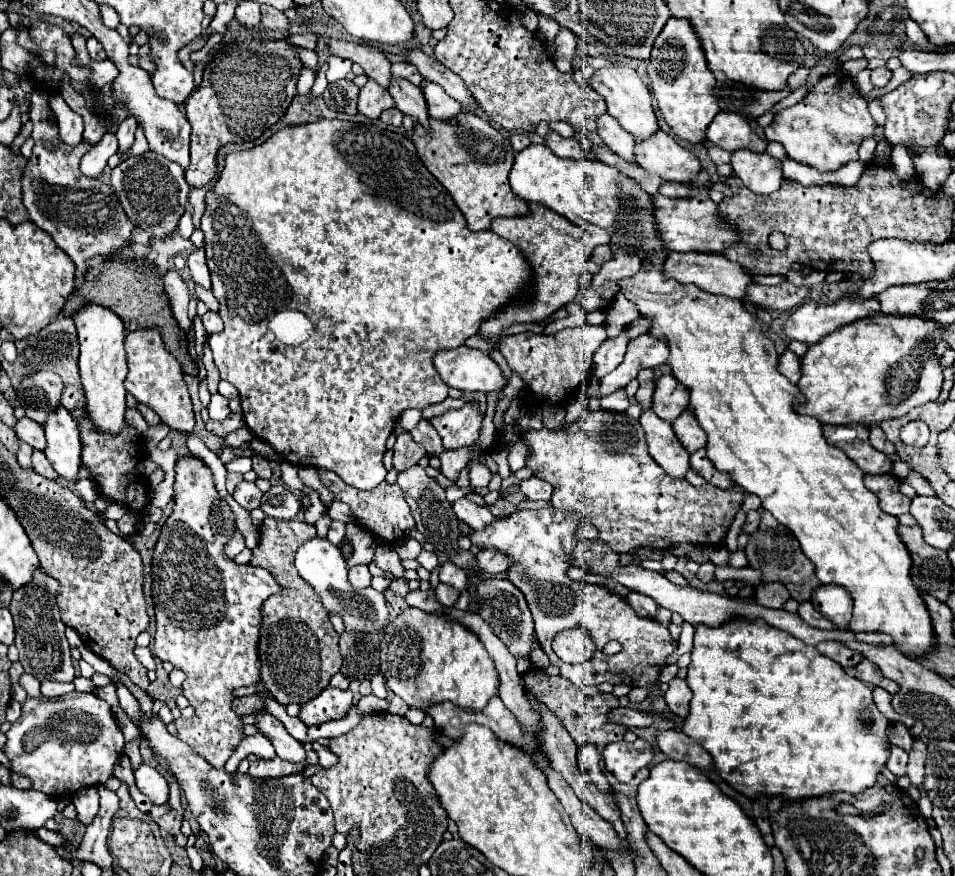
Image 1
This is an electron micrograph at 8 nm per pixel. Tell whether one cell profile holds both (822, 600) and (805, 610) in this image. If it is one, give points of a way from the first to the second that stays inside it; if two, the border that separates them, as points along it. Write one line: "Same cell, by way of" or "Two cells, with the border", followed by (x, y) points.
Two cells, with the border (810, 600), (810, 603), (812, 603), (812, 605), (826, 619), (829, 619), (833, 623), (833, 626), (835, 626), (835, 628)

